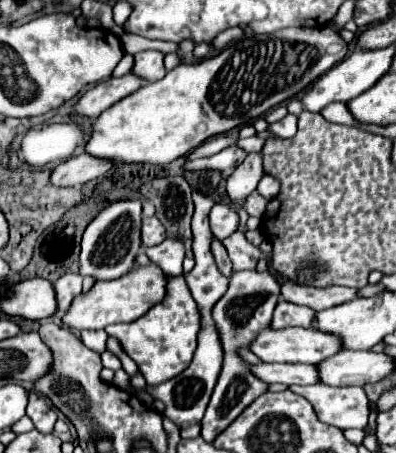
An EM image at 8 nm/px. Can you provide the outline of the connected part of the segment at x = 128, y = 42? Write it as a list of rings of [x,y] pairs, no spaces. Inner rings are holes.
[[[124,32],[124,36],[120,38],[122,40],[122,46],[128,54],[136,54],[136,52],[142,52],[142,50],[160,50],[164,54],[170,54],[170,52],[178,52],[178,44],[174,42],[164,42],[164,40],[148,40],[144,36],[138,36],[138,34],[130,34],[130,32]]]

